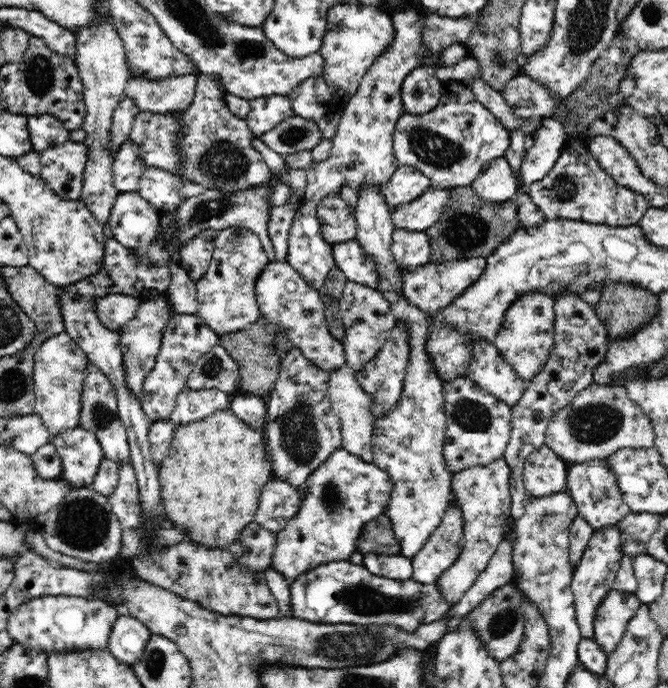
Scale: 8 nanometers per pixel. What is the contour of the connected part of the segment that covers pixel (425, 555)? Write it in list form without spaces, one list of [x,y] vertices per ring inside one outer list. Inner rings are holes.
[[[448,503],[440,526],[412,556],[410,579],[432,584],[456,562],[464,544],[464,515],[460,512],[458,503]]]

